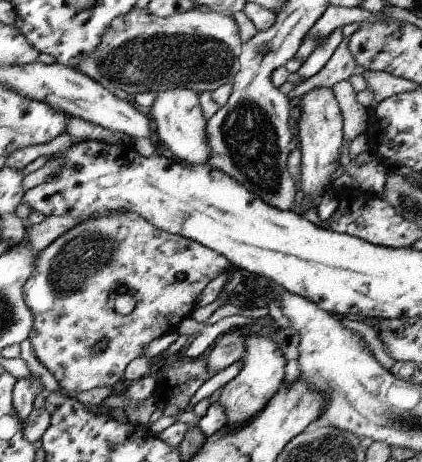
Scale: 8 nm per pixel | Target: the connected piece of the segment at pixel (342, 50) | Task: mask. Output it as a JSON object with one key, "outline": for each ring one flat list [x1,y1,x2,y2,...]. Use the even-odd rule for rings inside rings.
{"outline":[[349,37,342,39,325,65,313,76,296,84,286,94,286,98,294,102,302,94,306,94,312,89,318,87,331,88,341,80,348,80,354,74,353,69,357,66,351,53,348,51,348,39]]}

